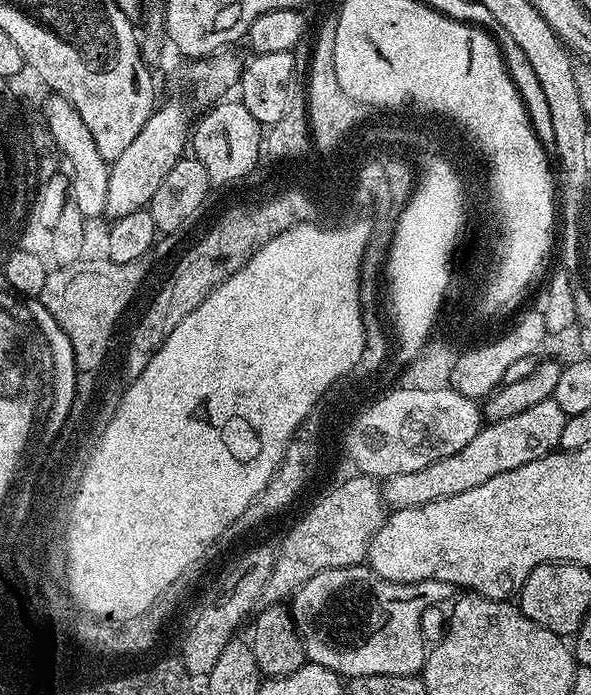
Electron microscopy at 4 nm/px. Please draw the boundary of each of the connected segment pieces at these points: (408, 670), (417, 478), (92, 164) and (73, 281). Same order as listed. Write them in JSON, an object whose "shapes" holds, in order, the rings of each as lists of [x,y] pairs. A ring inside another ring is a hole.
{"shapes":[[[[355,564],[314,574],[292,593],[290,611],[304,641],[304,655],[311,663],[326,666],[341,678],[415,676],[423,673],[426,659],[424,615],[435,604],[447,605],[452,592],[450,582],[399,584],[383,580],[371,567]]],[[[551,399],[522,410],[522,414],[514,414],[514,418],[485,423],[458,454],[438,458],[438,462],[430,462],[430,466],[422,466],[422,470],[383,477],[385,509],[410,510],[414,506],[426,506],[426,502],[454,498],[454,494],[474,490],[474,486],[482,486],[482,482],[490,482],[490,478],[506,470],[518,470],[518,466],[526,466],[526,462],[549,456],[559,449],[562,426],[566,426],[568,418],[562,406]]],[[[48,94],[42,103],[44,120],[47,124],[47,130],[51,134],[57,150],[61,157],[72,167],[72,176],[70,175],[70,200],[82,210],[85,218],[92,216],[105,215],[104,199],[108,189],[108,169],[109,161],[98,154],[98,146],[94,143],[94,138],[90,135],[90,129],[86,127],[86,122],[74,110],[72,103],[66,98],[55,94]]],[[[81,258],[73,264],[61,264],[49,271],[42,286],[38,301],[54,316],[58,326],[66,332],[73,346],[76,375],[99,373],[108,356],[108,343],[112,331],[120,320],[120,315],[128,308],[128,303],[136,296],[140,283],[147,274],[144,260],[115,264],[112,260],[88,260]]]]}

